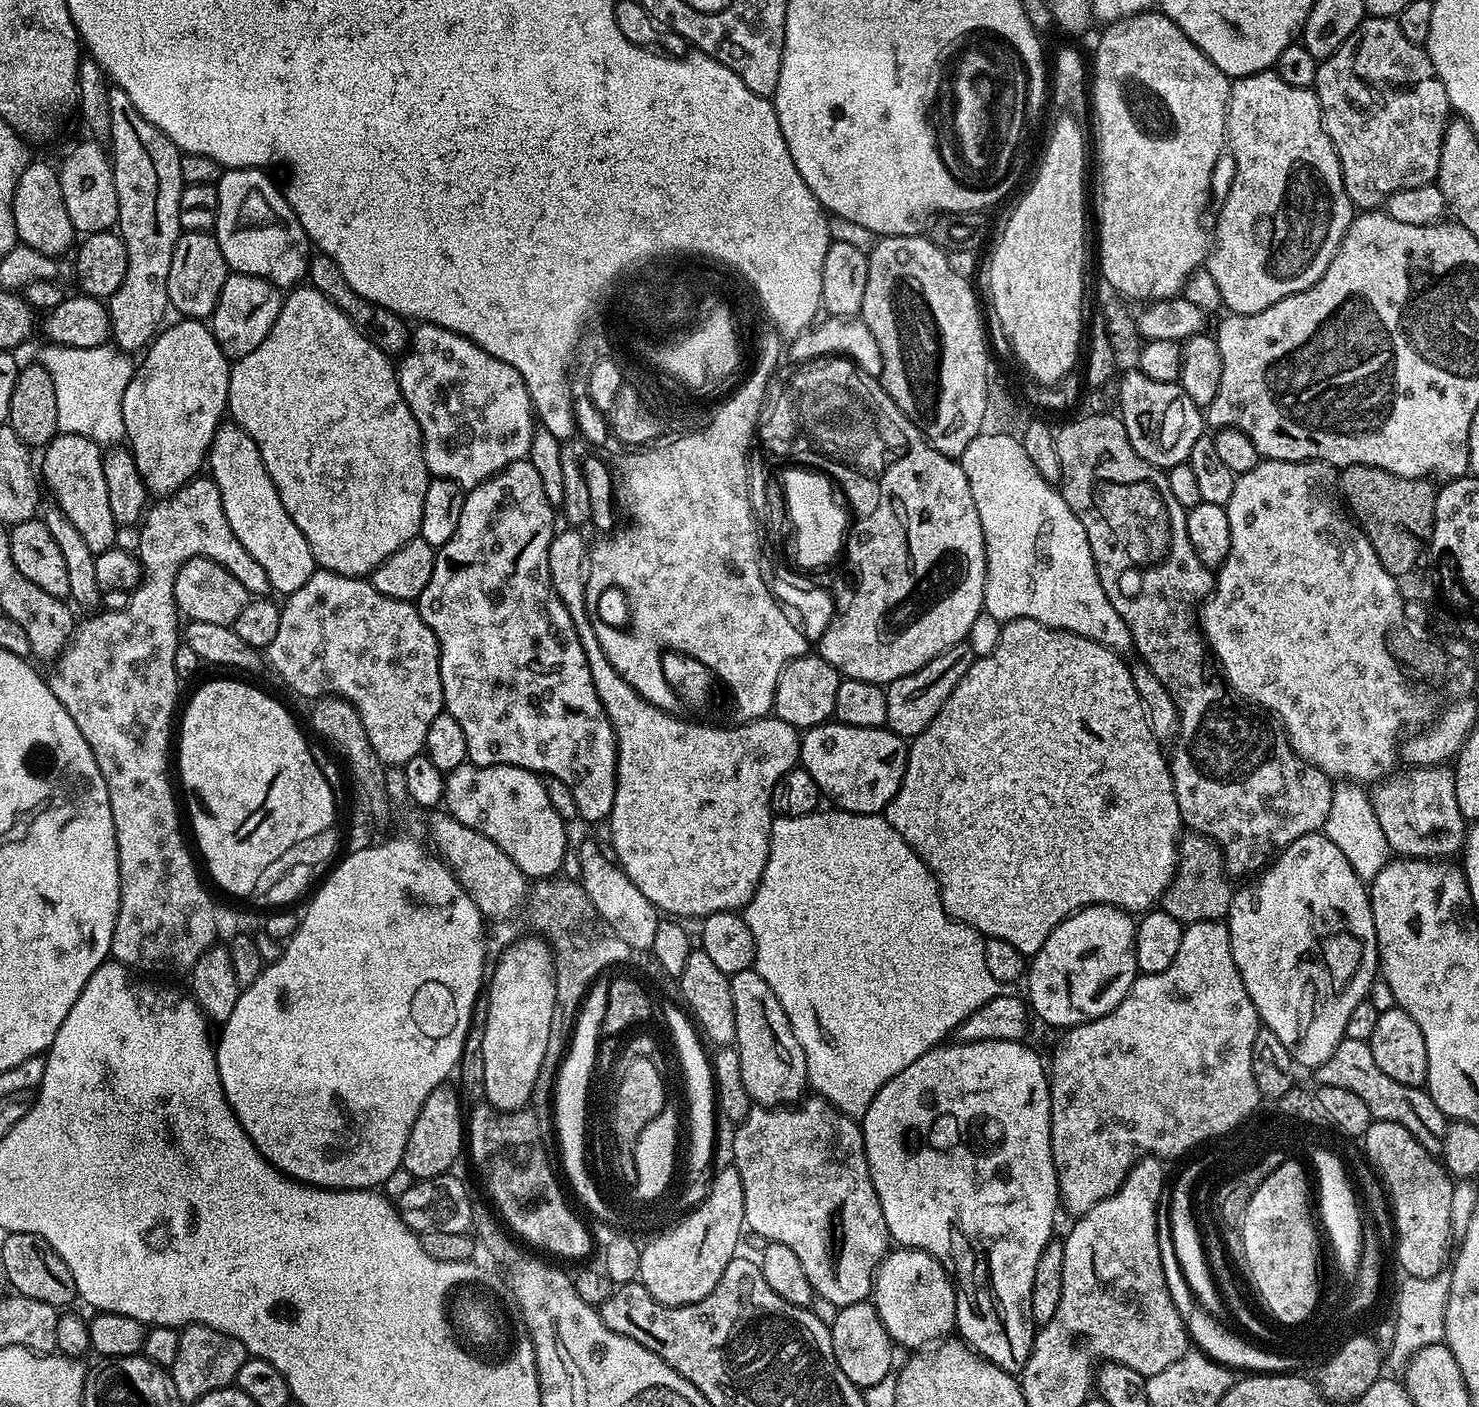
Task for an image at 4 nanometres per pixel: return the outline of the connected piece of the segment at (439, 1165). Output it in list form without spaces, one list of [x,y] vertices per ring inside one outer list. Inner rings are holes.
[[[448,1087],[435,1088],[430,1094],[430,1098],[426,1098],[426,1102],[422,1102],[422,1110],[418,1110],[418,1118],[410,1130],[410,1138],[406,1142],[402,1166],[416,1180],[429,1180],[435,1176],[451,1173],[453,1171],[452,1163],[459,1158],[460,1150],[462,1154],[462,1149],[465,1147],[466,1120],[463,1115],[460,1117],[460,1100],[456,1097],[455,1090]]]

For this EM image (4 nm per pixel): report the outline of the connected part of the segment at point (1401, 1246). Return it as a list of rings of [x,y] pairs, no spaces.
[[[1373,1120],[1364,1132],[1362,1143],[1363,1155],[1380,1177],[1388,1197],[1401,1273],[1414,1278],[1434,1278],[1445,1271],[1450,1260],[1448,1247],[1454,1244],[1450,1230],[1453,1177],[1443,1163],[1428,1152],[1406,1126],[1398,1126],[1398,1122]]]

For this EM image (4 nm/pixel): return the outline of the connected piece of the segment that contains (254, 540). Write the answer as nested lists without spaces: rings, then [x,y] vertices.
[[[235,422],[221,423],[208,447],[206,468],[222,494],[222,510],[226,510],[226,522],[246,546],[254,562],[259,562],[270,578],[272,592],[287,594],[306,586],[306,582],[317,571],[318,565],[302,530],[294,526],[294,518],[286,514],[282,498],[278,498],[274,482],[258,454],[258,446],[250,434],[246,434]]]

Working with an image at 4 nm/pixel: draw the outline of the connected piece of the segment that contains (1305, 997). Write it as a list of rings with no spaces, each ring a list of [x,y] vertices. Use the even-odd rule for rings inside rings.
[[[1323,831],[1311,832],[1290,842],[1290,846],[1286,846],[1284,851],[1279,853],[1253,880],[1256,880],[1253,884],[1248,884],[1245,888],[1237,887],[1233,891],[1230,910],[1226,917],[1230,950],[1234,954],[1234,966],[1238,966],[1238,974],[1242,974],[1246,994],[1250,994],[1250,1002],[1254,1002],[1254,1010],[1258,1010],[1261,1025],[1278,1034],[1282,1046],[1290,1050],[1293,1060],[1301,1069],[1315,1070],[1322,1062],[1326,1062],[1326,1058],[1330,1058],[1330,1054],[1334,1054],[1336,1047],[1346,1039],[1344,1031],[1350,1013],[1353,1012],[1354,1006],[1358,1006],[1358,1002],[1369,999],[1368,991],[1372,988],[1372,979],[1377,979],[1378,976],[1380,955],[1376,949],[1372,898],[1365,881],[1361,880],[1358,874],[1354,874],[1354,866],[1346,862],[1346,854],[1342,854],[1342,850],[1338,850],[1338,846],[1334,846],[1334,842],[1330,842],[1330,838],[1325,836]]]

